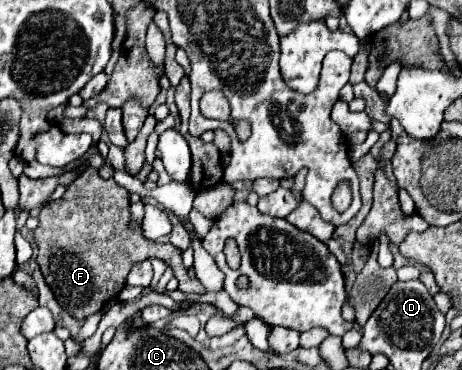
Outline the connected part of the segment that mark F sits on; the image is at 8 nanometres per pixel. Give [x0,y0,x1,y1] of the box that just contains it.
[34,166,206,320]

